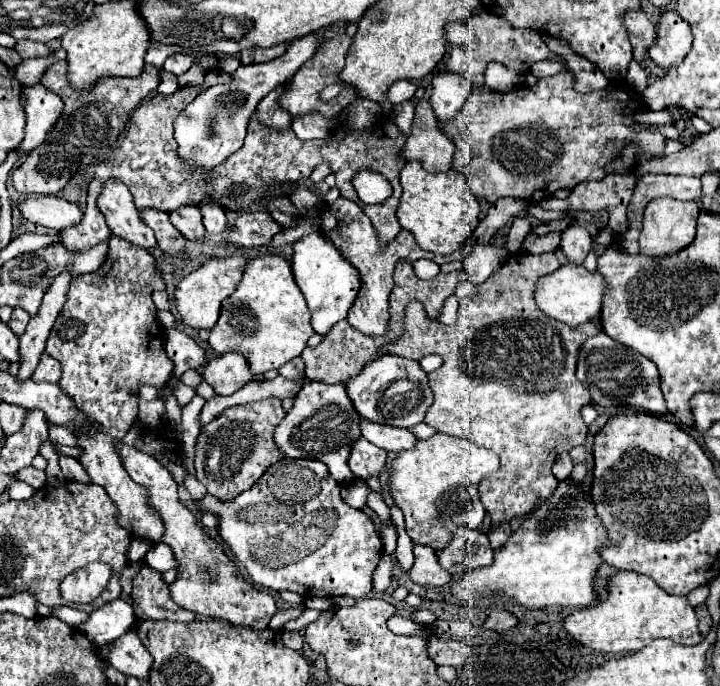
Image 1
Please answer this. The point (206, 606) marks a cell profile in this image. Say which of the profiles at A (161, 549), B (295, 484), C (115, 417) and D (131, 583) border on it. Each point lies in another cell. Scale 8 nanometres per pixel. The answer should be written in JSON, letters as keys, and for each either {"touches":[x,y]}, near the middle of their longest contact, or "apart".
{"A":{"touches":[172,552]},"B":{"touches":[259,587]},"C":{"touches":[145,494]},"D":{"touches":[178,604]}}

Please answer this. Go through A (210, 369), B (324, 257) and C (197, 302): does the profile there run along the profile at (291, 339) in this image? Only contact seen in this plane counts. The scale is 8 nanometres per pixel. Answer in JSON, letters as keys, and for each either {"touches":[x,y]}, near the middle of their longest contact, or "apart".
{"A":{"touches":[243,356]},"B":{"touches":[302,295]},"C":{"touches":[230,294]}}

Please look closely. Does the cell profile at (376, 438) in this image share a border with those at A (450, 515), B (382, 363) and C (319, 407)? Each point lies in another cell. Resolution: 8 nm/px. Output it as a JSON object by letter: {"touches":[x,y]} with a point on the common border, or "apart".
{"A":{"touches":[407,449]},"B":{"touches":[385,423]},"C":{"touches":[360,428]}}

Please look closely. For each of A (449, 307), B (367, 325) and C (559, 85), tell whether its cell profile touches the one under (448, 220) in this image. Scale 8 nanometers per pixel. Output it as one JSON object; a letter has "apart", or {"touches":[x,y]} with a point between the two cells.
{"A":"apart","B":{"touches":[428,250]},"C":{"touches":[466,183]}}

